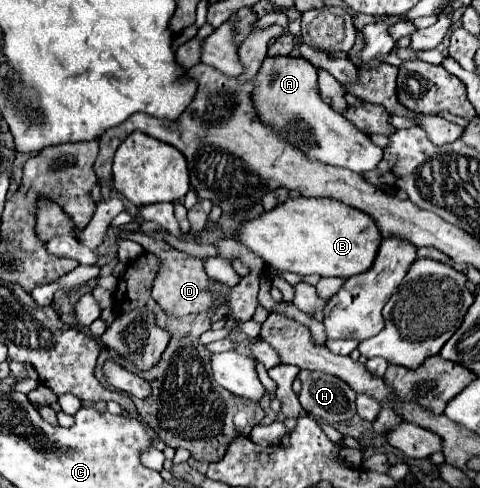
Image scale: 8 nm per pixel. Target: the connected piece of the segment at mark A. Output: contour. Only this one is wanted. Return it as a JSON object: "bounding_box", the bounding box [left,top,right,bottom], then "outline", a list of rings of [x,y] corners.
{"bounding_box":[251,57,381,173],"outline":[[[265,57],[253,79],[251,99],[259,119],[281,139],[287,139],[287,143],[301,149],[303,155],[309,155],[309,159],[317,159],[319,163],[329,163],[333,167],[345,167],[355,173],[371,171],[381,161],[381,147],[373,145],[365,133],[321,101],[317,69],[303,57]]]}

